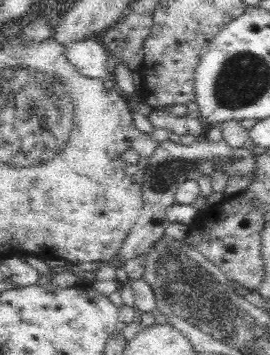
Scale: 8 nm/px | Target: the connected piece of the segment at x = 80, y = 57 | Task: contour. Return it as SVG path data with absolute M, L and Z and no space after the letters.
M97 37L65 44L64 48L65 57L79 71L79 74L87 78L113 80L113 72L109 72L106 68L106 59L110 56L98 42Z

